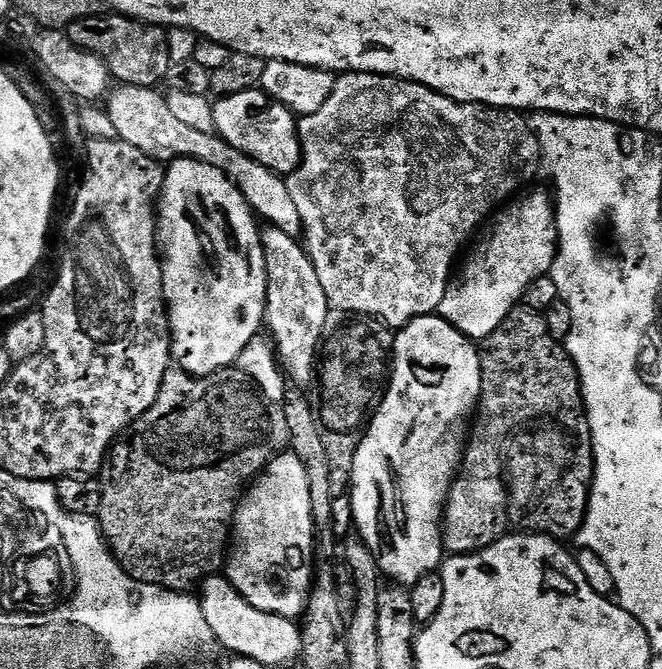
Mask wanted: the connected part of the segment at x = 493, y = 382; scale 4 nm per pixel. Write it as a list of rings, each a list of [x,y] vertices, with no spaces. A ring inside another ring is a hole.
[[[523,306],[513,308],[511,314],[483,341],[480,353],[480,369],[482,370],[482,390],[480,402],[474,417],[474,423],[467,437],[467,447],[464,449],[464,458],[460,462],[460,471],[452,482],[452,488],[448,491],[448,502],[444,506],[444,519],[442,521],[442,535],[444,549],[451,555],[468,555],[478,549],[490,546],[503,536],[512,535],[515,532],[539,532],[541,536],[553,538],[575,537],[580,531],[580,524],[584,521],[584,511],[588,508],[588,494],[592,486],[592,477],[596,463],[592,457],[592,431],[588,425],[588,417],[584,411],[584,392],[580,389],[580,375],[576,369],[576,363],[568,356],[568,349],[561,341],[550,334],[543,315],[532,312]]]

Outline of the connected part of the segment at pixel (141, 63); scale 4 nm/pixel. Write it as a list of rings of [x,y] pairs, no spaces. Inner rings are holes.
[[[101,14],[75,20],[67,28],[66,34],[72,39],[74,46],[78,46],[82,50],[86,50],[90,54],[102,58],[102,62],[108,67],[109,77],[120,84],[156,88],[165,79],[167,70],[172,65],[170,62],[168,33],[159,24],[144,24],[140,20],[132,20],[128,16],[119,14]]]

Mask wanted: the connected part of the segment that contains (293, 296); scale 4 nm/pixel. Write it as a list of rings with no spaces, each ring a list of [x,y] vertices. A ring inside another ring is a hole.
[[[271,226],[261,231],[266,270],[268,271],[268,311],[266,328],[274,341],[279,363],[293,385],[311,385],[322,337],[330,323],[330,305],[318,282],[312,259],[297,237]]]

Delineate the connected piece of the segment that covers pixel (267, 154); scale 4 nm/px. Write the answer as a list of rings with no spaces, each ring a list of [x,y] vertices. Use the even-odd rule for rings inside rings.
[[[253,90],[217,99],[212,105],[214,114],[215,135],[221,136],[230,146],[234,146],[242,154],[254,158],[271,172],[291,174],[300,164],[300,133],[297,117],[277,100],[272,100],[263,90]]]

